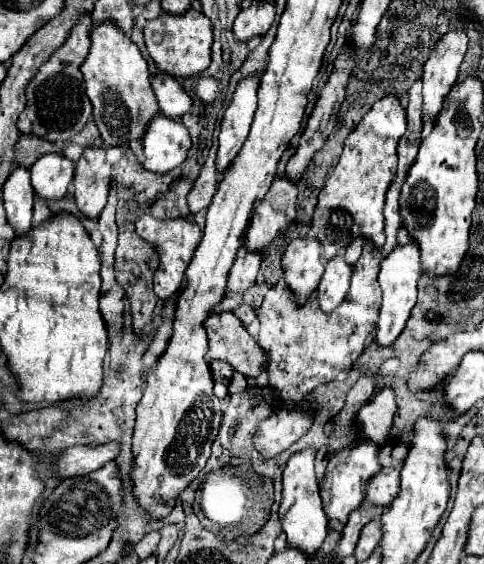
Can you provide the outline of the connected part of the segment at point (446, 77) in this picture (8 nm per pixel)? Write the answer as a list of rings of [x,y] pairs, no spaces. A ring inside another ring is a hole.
[[[464,29],[448,31],[430,53],[424,63],[422,83],[424,83],[424,115],[436,117],[442,109],[442,101],[448,95],[450,87],[456,83],[460,63],[464,61],[468,49],[468,35]]]

